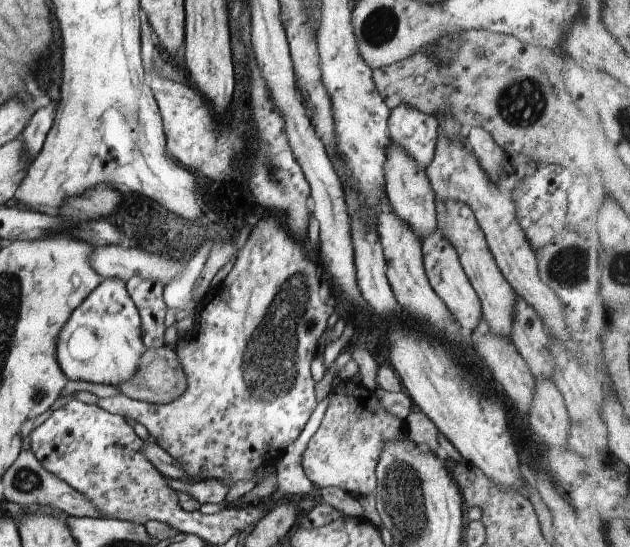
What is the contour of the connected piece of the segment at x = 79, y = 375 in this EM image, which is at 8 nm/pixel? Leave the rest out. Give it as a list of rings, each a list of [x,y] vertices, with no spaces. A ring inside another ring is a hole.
[[[120,278],[102,280],[70,315],[56,344],[56,359],[70,381],[102,383],[116,388],[120,383],[134,379],[144,353],[141,317]]]

